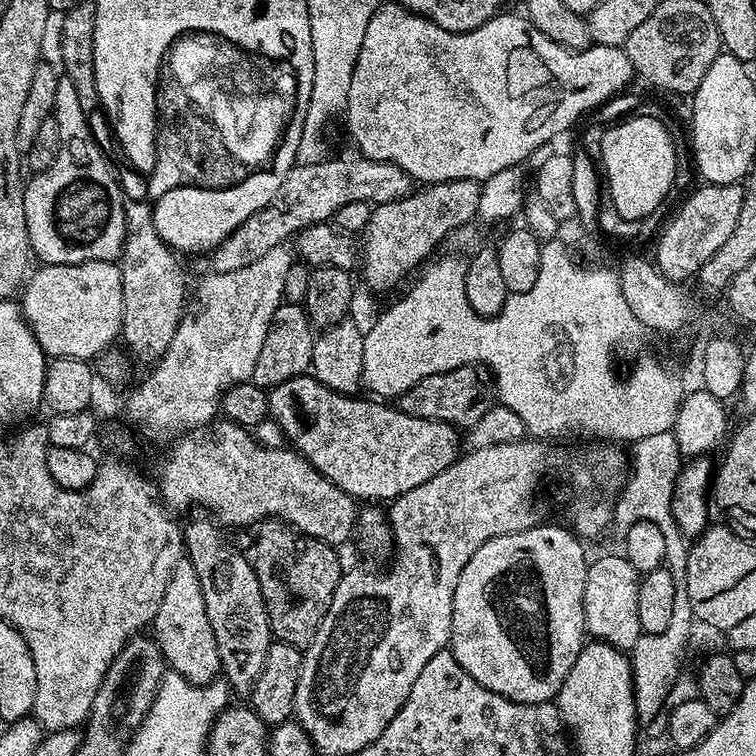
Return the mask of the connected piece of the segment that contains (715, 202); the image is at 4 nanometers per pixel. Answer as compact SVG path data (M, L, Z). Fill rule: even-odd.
M705 183L704 188L692 192L688 201L676 212L676 217L659 233L660 241L656 244L654 263L667 280L685 282L697 275L704 265L734 234L734 226L738 226L738 214L742 214L743 187L734 184Z

